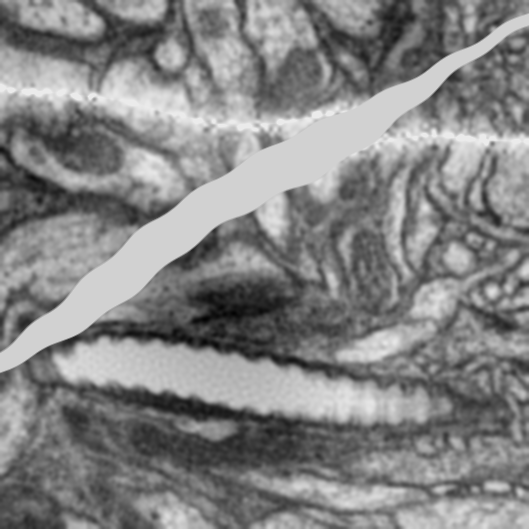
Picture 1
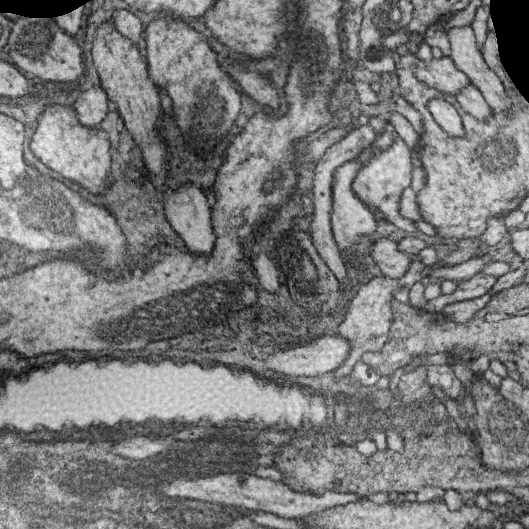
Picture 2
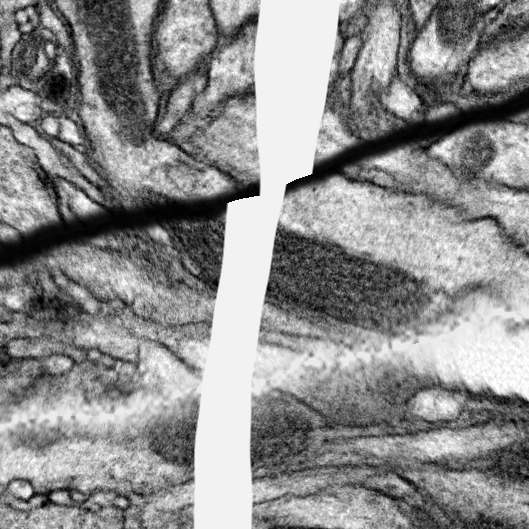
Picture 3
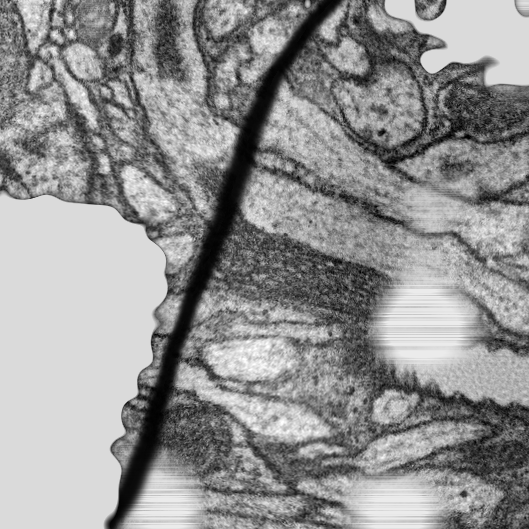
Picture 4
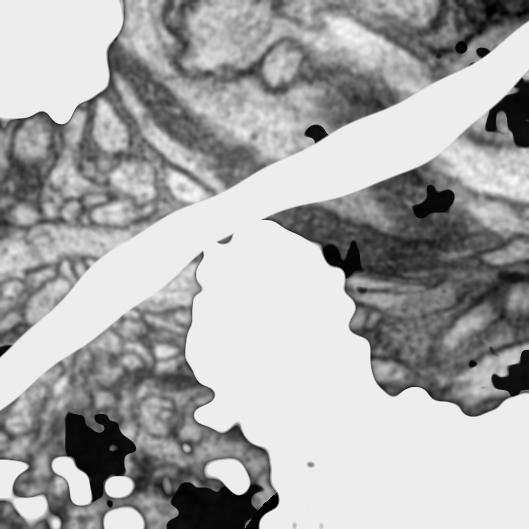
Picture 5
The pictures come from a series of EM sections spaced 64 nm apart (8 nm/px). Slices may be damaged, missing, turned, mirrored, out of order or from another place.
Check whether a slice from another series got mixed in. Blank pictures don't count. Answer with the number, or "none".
none

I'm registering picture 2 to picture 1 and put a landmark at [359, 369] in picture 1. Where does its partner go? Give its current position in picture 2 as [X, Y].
[307, 378]

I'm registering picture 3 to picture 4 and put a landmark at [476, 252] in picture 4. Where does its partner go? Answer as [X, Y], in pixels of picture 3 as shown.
[513, 236]

